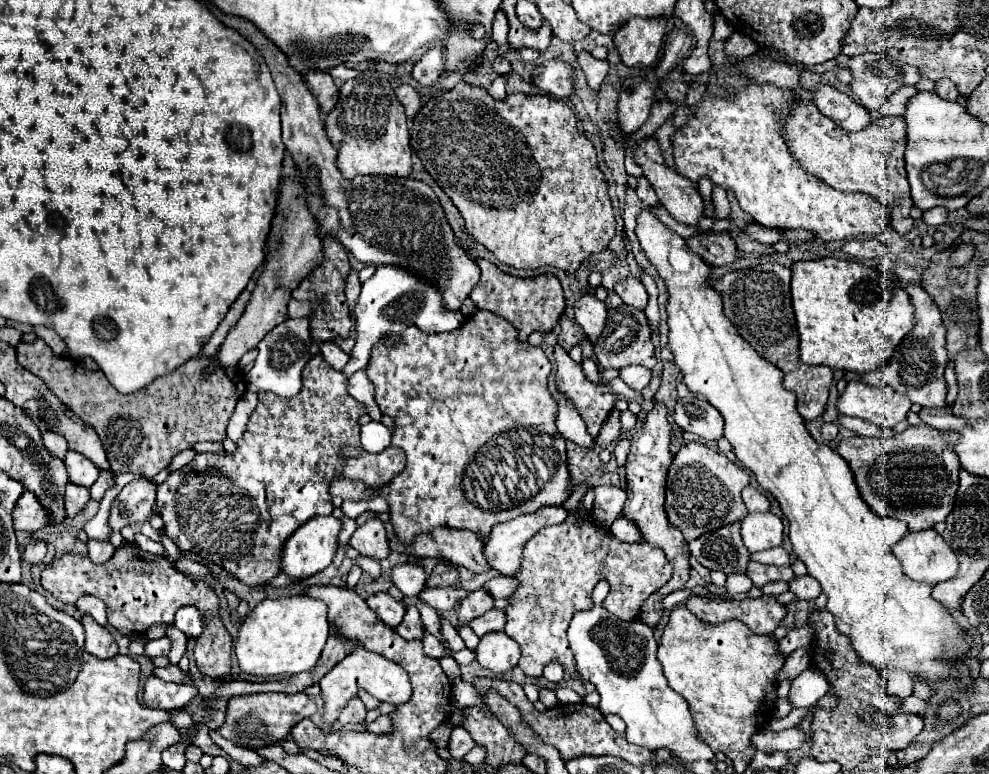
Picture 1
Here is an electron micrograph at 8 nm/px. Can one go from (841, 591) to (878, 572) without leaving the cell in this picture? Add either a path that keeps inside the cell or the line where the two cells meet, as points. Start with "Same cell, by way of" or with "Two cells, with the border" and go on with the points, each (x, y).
Same cell, by way of (861, 593)

